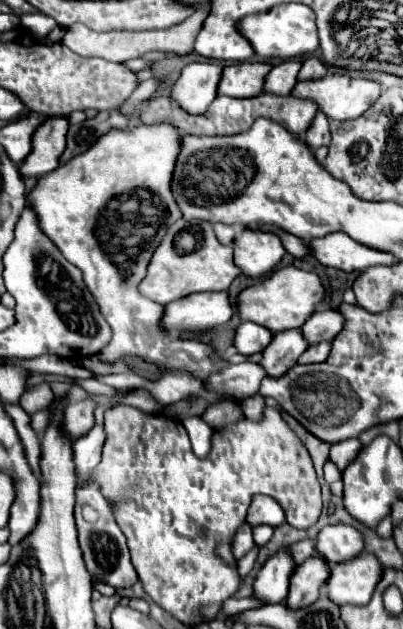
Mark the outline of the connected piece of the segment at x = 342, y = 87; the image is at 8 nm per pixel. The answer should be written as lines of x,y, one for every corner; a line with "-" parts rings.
325,75
319,81
301,81
301,83
297,83
291,95
301,97
301,99
317,101
319,109
329,119
347,121
347,119
357,119
359,115
363,115
371,107
371,103
375,103
375,99
381,95
381,83
371,81
371,79
361,79
361,77
351,79
347,75

